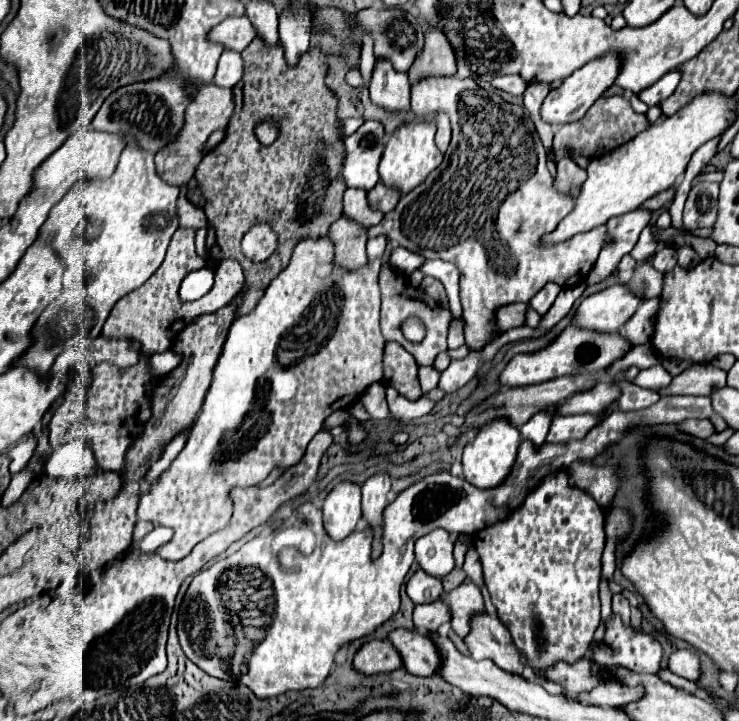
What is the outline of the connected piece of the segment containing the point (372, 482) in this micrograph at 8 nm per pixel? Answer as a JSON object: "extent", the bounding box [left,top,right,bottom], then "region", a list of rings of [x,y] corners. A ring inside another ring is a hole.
{"extent":[362,474,390,560],"region":[[[378,474],[366,480],[362,486],[362,518],[372,530],[374,542],[372,542],[372,560],[376,560],[382,554],[382,512],[388,506],[388,492],[390,492],[390,476]]]}

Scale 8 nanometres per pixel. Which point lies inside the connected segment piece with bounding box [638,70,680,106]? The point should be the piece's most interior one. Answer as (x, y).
(667, 84)

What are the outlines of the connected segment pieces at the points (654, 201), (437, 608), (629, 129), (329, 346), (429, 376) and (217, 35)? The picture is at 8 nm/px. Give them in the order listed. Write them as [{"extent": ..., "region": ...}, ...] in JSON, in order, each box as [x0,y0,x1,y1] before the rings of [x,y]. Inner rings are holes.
[{"extent":[640,188,674,212],"region":[[[670,188],[670,190],[664,190],[664,192],[660,192],[660,194],[656,194],[656,196],[652,196],[650,200],[646,200],[640,208],[644,208],[644,210],[650,210],[650,212],[654,212],[654,210],[658,210],[658,208],[662,208],[662,206],[666,206],[668,202],[672,202],[672,198],[674,198],[674,190]]]},{"extent":[414,600,452,632],"region":[[[444,600],[422,604],[414,608],[414,626],[420,632],[436,632],[442,624],[452,620],[450,606]]]},{"extent":[554,96,648,160],"region":[[[612,96],[612,98],[600,98],[592,104],[592,108],[586,112],[584,118],[564,124],[558,128],[554,134],[554,148],[556,148],[556,160],[566,158],[566,146],[572,144],[574,152],[580,152],[584,156],[596,158],[602,156],[604,152],[610,152],[628,140],[632,140],[636,134],[648,128],[648,120],[644,114],[636,114],[630,106],[630,102],[624,96]]]},{"extent":[138,236,384,560],"region":[[[320,236],[320,238],[306,238],[302,240],[290,258],[290,264],[270,282],[270,286],[266,288],[266,294],[262,296],[262,300],[258,302],[258,306],[240,316],[226,338],[222,356],[214,368],[214,378],[210,384],[210,390],[204,398],[204,406],[202,412],[198,414],[192,432],[188,436],[188,442],[184,446],[184,450],[178,454],[178,458],[170,464],[170,468],[160,476],[158,482],[154,482],[150,486],[150,490],[146,494],[142,494],[140,498],[140,506],[138,506],[138,518],[140,520],[150,520],[154,526],[168,526],[174,530],[174,538],[164,544],[158,550],[158,556],[162,556],[164,560],[182,560],[184,556],[190,554],[190,550],[196,546],[196,542],[208,538],[210,534],[218,532],[220,528],[228,526],[228,520],[232,518],[232,500],[230,500],[230,492],[232,488],[248,488],[254,484],[260,484],[264,478],[268,478],[268,474],[274,468],[290,468],[294,464],[298,464],[306,452],[308,442],[320,432],[324,420],[336,412],[336,410],[346,410],[350,408],[352,402],[356,402],[364,390],[374,384],[374,382],[382,382],[384,380],[384,370],[382,370],[382,354],[384,354],[384,338],[380,332],[380,290],[378,290],[378,272],[380,272],[380,258],[376,258],[374,262],[366,262],[364,266],[356,268],[356,270],[346,270],[338,264],[334,264],[334,244],[330,240],[330,236]]]},{"extent":[418,366,440,394],"region":[[[430,366],[430,368],[420,368],[418,374],[420,374],[420,386],[422,386],[422,392],[424,392],[424,394],[438,386],[440,372],[438,372],[436,368],[432,368],[432,366]]]},{"extent":[212,16,256,52],"region":[[[230,16],[212,30],[212,40],[222,42],[224,48],[242,52],[256,38],[256,28],[248,16]]]}]

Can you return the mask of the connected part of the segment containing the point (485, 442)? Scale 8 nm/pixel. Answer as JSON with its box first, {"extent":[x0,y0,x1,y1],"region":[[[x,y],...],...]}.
{"extent":[462,420,520,490],"region":[[[494,420],[490,424],[486,424],[478,432],[474,442],[464,448],[464,458],[462,458],[464,478],[472,486],[482,488],[482,490],[500,486],[506,480],[506,476],[510,474],[510,470],[512,470],[512,466],[516,462],[518,446],[520,446],[520,432],[514,426],[510,426],[508,420]]]}

